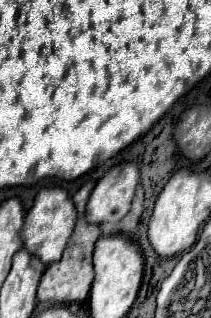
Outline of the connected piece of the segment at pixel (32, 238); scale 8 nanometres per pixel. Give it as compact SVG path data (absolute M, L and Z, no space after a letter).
M43 188L43 190L39 190L39 194L35 196L33 208L25 216L25 226L23 226L25 250L39 256L43 264L57 262L61 258L69 238L71 238L75 222L77 222L77 210L75 210L75 204L73 204L67 190L63 190L63 188Z

